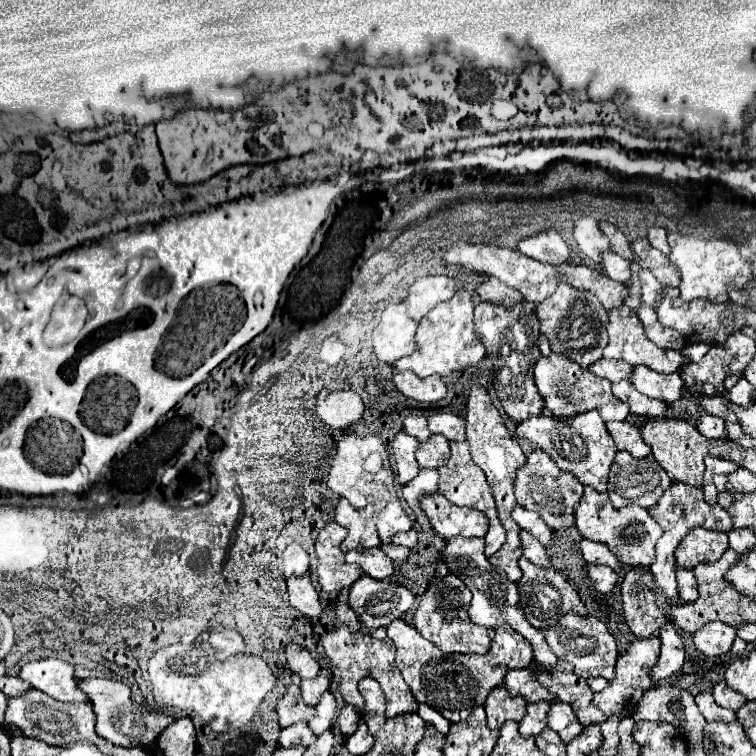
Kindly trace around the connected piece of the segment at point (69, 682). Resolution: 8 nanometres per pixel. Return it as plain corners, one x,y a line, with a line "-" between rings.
46,658
38,662
30,662
22,666
20,674
22,680
30,682
32,688
38,688
46,692
48,696
60,700
60,702
90,702
90,698
80,690
78,680
74,676
74,666
58,660
58,658

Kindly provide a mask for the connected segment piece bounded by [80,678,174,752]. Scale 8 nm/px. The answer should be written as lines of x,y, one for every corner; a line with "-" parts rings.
90,678
82,680
82,690
92,698
92,706
96,712
96,732
112,744
118,746
142,746
144,750
154,752
160,732
174,722
174,716
168,714
154,714
146,706
132,702
130,688
114,678

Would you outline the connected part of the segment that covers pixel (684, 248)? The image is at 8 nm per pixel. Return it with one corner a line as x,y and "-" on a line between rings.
670,230
668,244
670,244
668,258
678,266
680,274
682,274
680,296
674,300
676,306
682,306
684,302
690,302
694,298
724,302
726,300
726,286
744,286
752,280
750,264
740,256
736,244
732,244
728,240
690,236
690,234
682,234
678,230

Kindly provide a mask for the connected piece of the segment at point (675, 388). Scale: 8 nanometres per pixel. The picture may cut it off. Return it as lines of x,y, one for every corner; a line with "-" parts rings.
636,366
630,376
630,384
644,396
662,400
666,404
672,404
672,402
680,400
680,396
682,396
682,392
680,392
682,380
676,372
674,374
658,374
650,368

